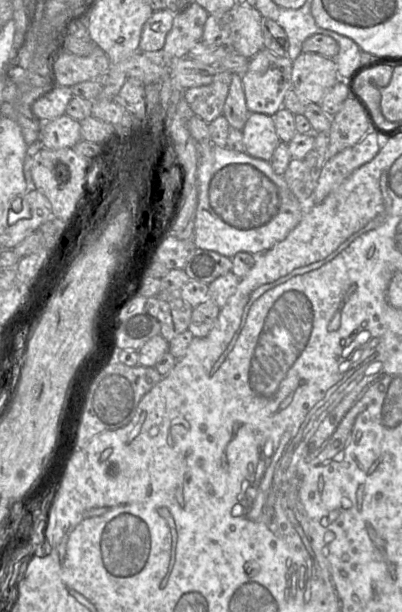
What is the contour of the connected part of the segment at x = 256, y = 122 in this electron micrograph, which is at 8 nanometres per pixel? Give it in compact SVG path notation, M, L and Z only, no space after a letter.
M250 113L242 129L245 152L251 157L270 162L281 142L273 118L263 113Z

